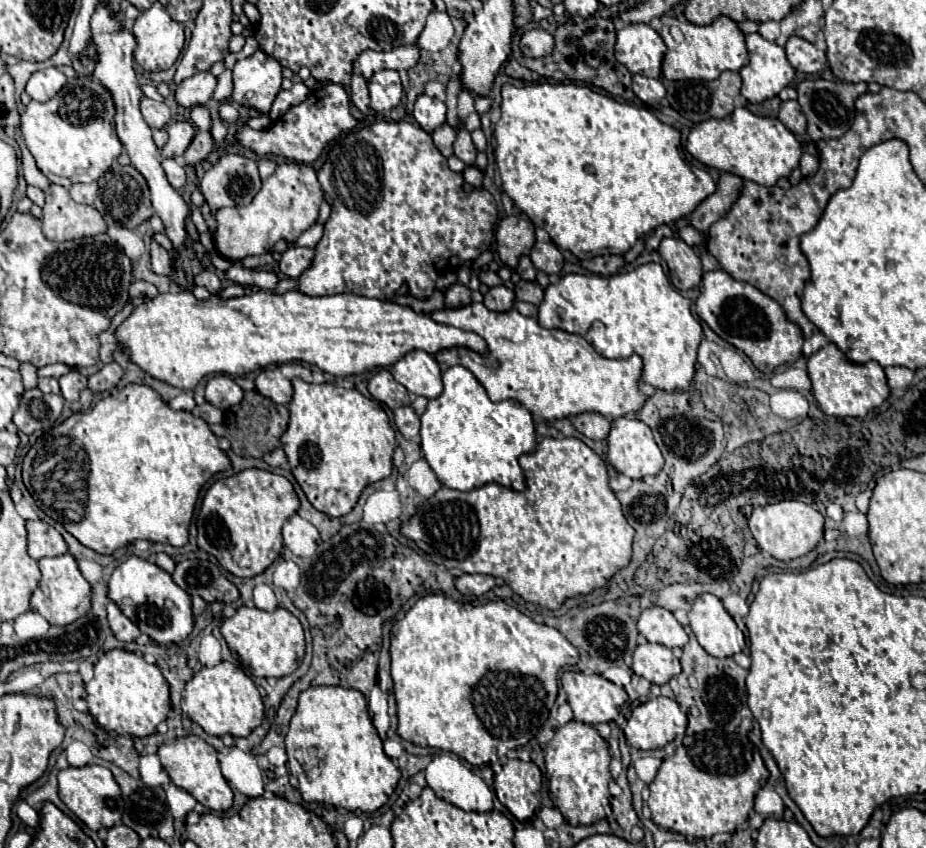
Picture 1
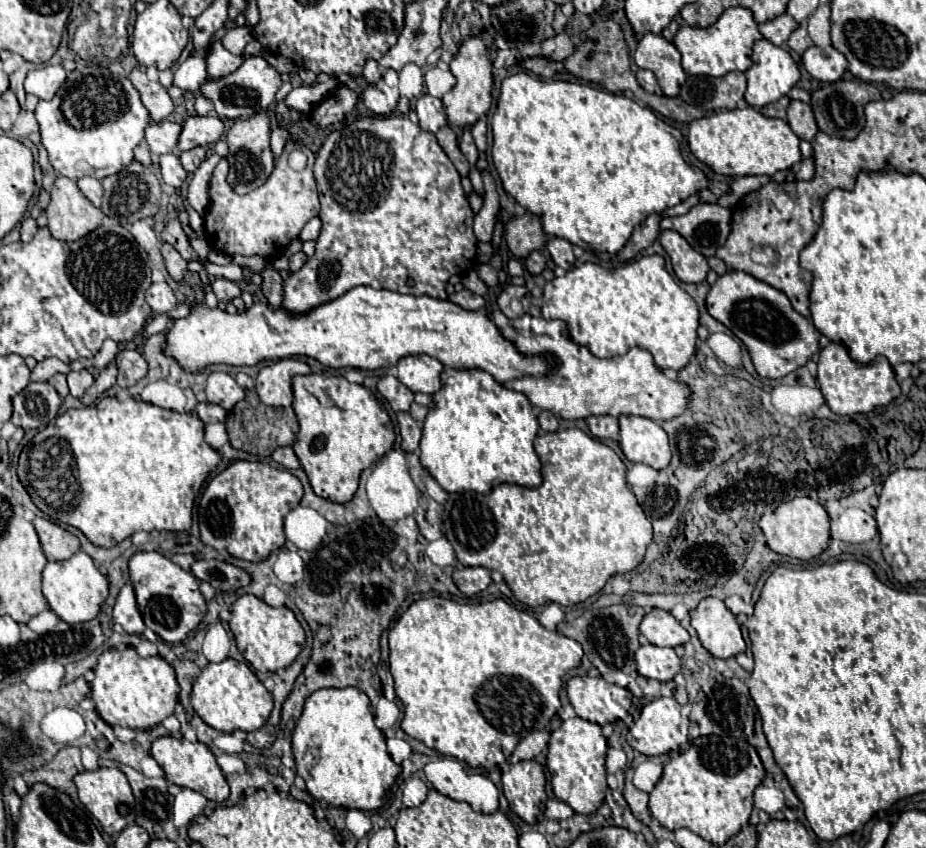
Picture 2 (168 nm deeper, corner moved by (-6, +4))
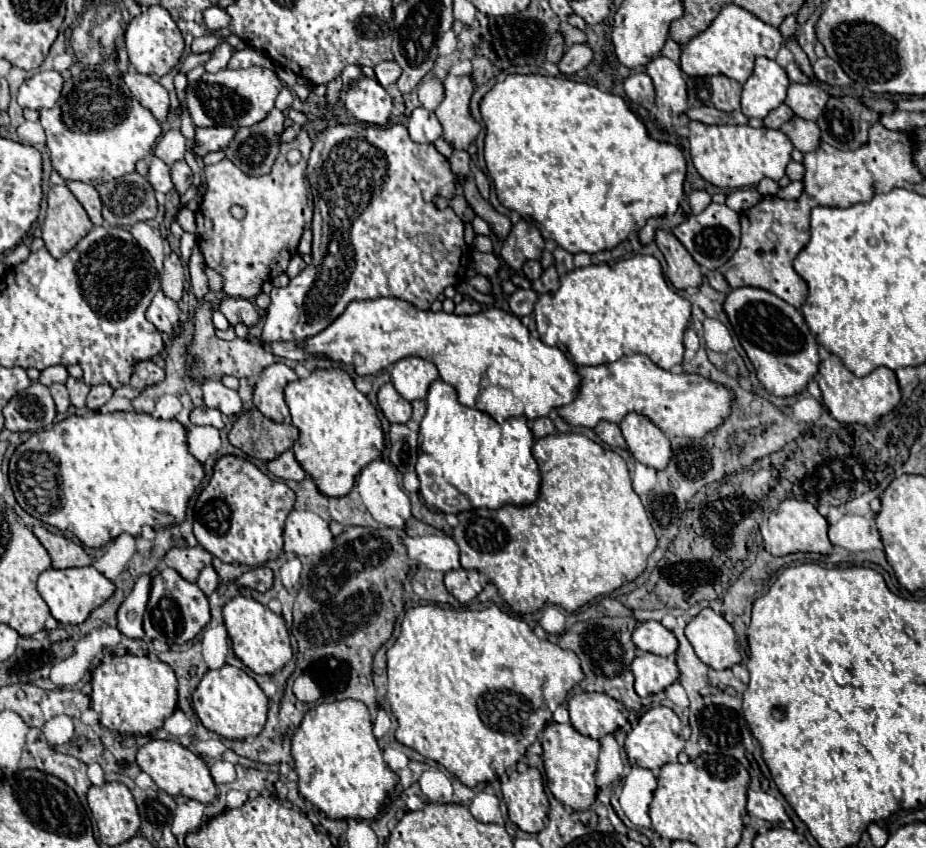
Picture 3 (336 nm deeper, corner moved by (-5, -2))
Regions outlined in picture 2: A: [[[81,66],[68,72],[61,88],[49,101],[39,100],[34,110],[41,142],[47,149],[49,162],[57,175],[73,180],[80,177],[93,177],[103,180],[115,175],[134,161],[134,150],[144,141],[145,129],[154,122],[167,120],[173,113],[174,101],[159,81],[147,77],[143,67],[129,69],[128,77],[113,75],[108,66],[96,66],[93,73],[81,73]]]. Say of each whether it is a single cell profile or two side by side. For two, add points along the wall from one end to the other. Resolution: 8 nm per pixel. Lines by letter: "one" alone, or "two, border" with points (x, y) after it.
A: two, border (128, 77), (140, 94), (142, 104), (154, 121)

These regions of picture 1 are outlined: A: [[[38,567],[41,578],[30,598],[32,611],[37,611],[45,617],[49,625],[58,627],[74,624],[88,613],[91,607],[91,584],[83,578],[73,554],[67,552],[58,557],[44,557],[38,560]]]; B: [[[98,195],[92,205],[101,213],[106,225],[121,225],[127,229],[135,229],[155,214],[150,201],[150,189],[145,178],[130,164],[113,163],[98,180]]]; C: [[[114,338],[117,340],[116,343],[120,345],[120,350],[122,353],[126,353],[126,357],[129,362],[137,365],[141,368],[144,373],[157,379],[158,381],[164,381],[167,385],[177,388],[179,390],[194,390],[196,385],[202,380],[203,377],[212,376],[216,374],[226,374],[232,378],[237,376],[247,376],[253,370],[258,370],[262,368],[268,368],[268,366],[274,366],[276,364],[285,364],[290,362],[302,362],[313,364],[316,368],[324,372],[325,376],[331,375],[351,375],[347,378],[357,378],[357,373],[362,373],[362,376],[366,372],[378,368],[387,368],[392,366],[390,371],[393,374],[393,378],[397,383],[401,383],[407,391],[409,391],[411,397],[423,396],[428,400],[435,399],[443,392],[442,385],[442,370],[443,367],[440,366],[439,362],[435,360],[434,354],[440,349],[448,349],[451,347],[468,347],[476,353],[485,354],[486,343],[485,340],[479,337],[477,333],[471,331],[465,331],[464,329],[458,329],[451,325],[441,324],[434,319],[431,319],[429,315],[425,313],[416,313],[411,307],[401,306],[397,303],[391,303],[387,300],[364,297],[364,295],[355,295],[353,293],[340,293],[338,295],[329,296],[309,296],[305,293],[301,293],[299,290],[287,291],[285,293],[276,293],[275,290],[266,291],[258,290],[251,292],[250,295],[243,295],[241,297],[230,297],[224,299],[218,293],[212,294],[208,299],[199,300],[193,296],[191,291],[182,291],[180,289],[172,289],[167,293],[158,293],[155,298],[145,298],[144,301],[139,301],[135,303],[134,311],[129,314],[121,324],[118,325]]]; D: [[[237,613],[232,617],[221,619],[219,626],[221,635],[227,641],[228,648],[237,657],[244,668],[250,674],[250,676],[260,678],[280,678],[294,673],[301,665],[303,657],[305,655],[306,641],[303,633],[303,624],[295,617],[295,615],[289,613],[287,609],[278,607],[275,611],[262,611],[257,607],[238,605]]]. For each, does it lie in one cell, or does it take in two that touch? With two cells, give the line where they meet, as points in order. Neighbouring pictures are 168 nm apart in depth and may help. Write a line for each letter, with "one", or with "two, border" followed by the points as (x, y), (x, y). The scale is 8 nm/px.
A: one
B: one
C: two, border (433, 355), (421, 349), (409, 350), (391, 365)
D: one

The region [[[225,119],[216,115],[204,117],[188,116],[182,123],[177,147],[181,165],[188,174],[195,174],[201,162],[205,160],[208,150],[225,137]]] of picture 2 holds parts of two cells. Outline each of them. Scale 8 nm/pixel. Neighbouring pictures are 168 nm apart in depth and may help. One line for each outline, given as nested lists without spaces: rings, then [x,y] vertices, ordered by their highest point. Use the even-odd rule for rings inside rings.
[[[216,115],[204,117],[188,116],[182,123],[177,147],[177,153],[190,151],[197,147],[204,147],[210,150],[212,146],[225,137],[225,119]]]
[[[197,147],[196,149],[190,149],[190,151],[178,153],[178,157],[185,172],[195,174],[201,162],[205,160],[207,153],[208,150],[206,148]]]

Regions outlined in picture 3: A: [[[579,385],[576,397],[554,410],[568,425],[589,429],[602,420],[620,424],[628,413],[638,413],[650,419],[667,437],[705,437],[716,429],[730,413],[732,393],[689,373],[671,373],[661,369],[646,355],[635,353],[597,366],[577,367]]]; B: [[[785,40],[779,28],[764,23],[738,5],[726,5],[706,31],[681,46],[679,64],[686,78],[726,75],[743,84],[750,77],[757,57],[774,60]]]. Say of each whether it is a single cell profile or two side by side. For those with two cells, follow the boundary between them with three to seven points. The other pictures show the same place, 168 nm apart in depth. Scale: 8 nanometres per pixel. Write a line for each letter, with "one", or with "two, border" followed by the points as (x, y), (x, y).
A: one
B: one

